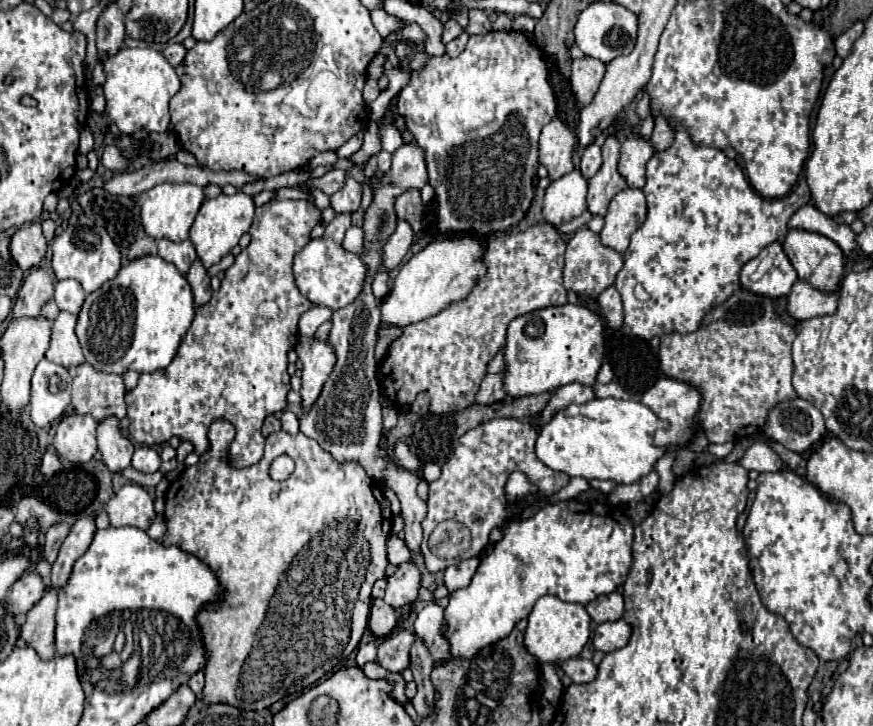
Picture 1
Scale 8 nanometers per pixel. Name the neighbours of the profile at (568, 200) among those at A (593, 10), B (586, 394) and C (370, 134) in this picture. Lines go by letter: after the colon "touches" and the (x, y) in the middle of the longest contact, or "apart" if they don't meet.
A: apart
B: apart
C: apart

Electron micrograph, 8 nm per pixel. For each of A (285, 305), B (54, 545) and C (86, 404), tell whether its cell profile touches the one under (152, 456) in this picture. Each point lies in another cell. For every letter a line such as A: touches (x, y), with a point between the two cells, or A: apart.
A: touches (148, 445)
B: apart
C: apart

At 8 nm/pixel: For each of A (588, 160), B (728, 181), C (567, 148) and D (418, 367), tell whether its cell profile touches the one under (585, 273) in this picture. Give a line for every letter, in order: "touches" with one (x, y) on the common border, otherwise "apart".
A: apart
B: touches (620, 269)
C: apart
D: touches (564, 265)

